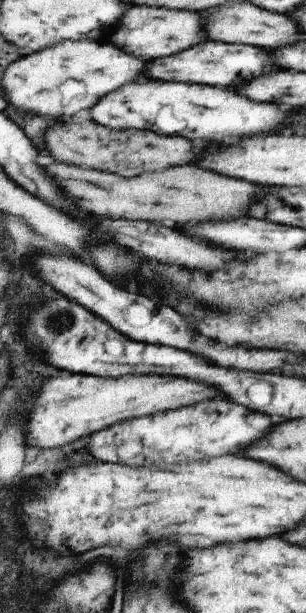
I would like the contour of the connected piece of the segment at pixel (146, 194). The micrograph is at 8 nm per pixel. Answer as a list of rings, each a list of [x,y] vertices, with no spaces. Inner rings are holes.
[[[49,164],[45,172],[61,184],[61,188],[71,194],[77,204],[91,212],[97,214],[99,218],[123,218],[123,220],[133,220],[141,222],[145,220],[147,224],[203,224],[211,220],[235,220],[239,216],[247,214],[249,204],[255,200],[257,192],[261,190],[259,186],[245,182],[245,180],[235,180],[227,178],[209,170],[201,170],[197,166],[179,166],[179,168],[167,168],[167,172],[153,172],[153,174],[139,174],[133,178],[117,178],[109,182],[109,172],[99,172],[99,170],[87,170],[87,168],[73,168],[67,164]]]

